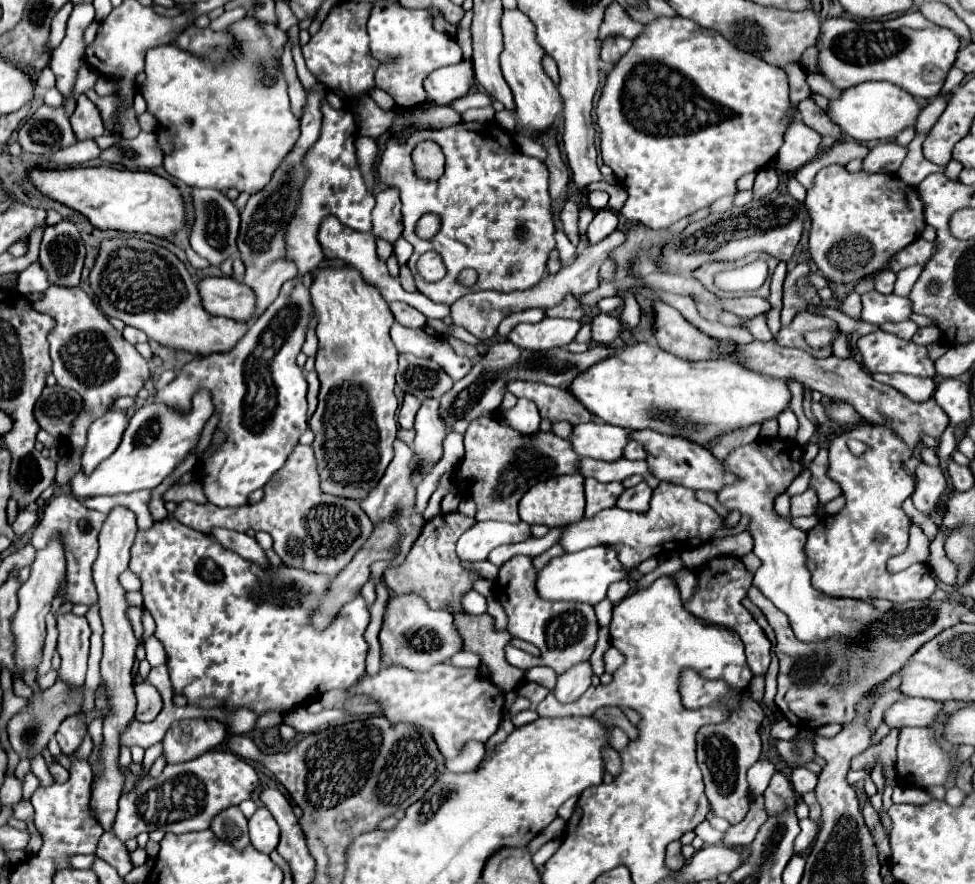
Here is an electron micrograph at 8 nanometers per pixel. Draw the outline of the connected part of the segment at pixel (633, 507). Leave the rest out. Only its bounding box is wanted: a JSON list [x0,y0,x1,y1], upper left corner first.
[617,482,651,514]

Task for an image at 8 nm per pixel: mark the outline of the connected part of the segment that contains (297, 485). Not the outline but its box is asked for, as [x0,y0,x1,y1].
[171,444,373,578]

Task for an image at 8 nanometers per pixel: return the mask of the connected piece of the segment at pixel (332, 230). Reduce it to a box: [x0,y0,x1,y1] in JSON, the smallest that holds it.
[317,216,449,318]

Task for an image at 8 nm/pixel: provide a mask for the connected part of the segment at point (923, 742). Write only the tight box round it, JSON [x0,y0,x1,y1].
[897,728,953,788]

